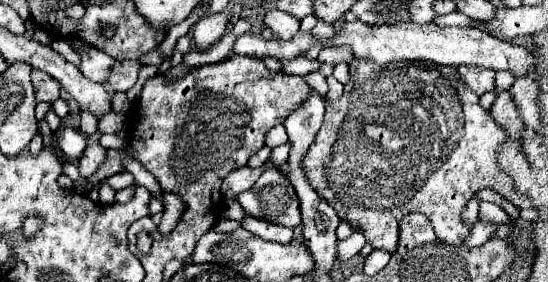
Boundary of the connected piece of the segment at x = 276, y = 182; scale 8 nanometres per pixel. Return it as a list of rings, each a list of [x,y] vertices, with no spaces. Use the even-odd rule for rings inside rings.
[[[267,170],[261,178],[237,196],[243,210],[259,220],[295,228],[301,224],[299,198],[293,184],[277,170]]]

